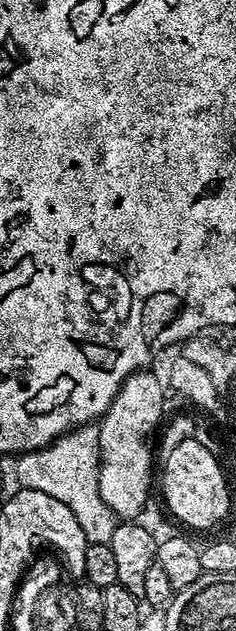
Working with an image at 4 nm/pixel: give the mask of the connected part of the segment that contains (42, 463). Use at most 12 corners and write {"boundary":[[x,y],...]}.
{"boundary":[[100,428],[21,454],[17,484],[73,510],[88,543],[114,537],[100,496]]}

